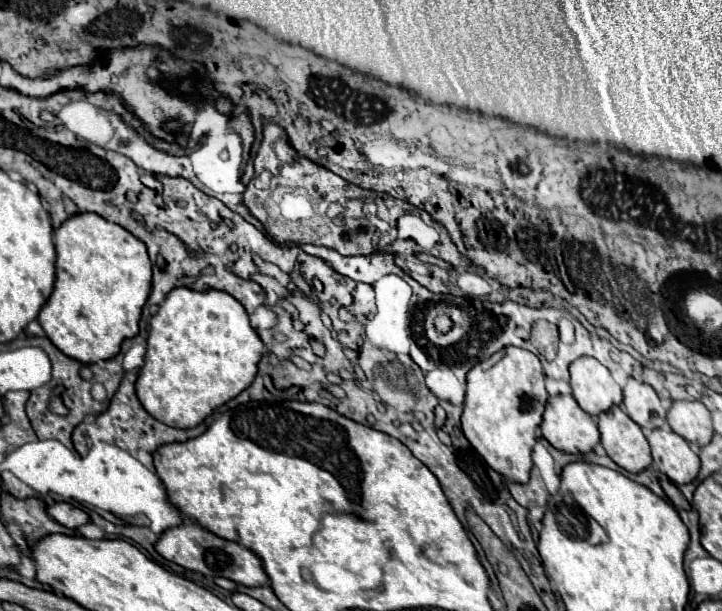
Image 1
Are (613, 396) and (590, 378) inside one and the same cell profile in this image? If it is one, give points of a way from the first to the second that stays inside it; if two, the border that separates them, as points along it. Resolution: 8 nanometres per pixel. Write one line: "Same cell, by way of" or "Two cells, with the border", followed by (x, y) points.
Same cell, by way of (600, 392)

